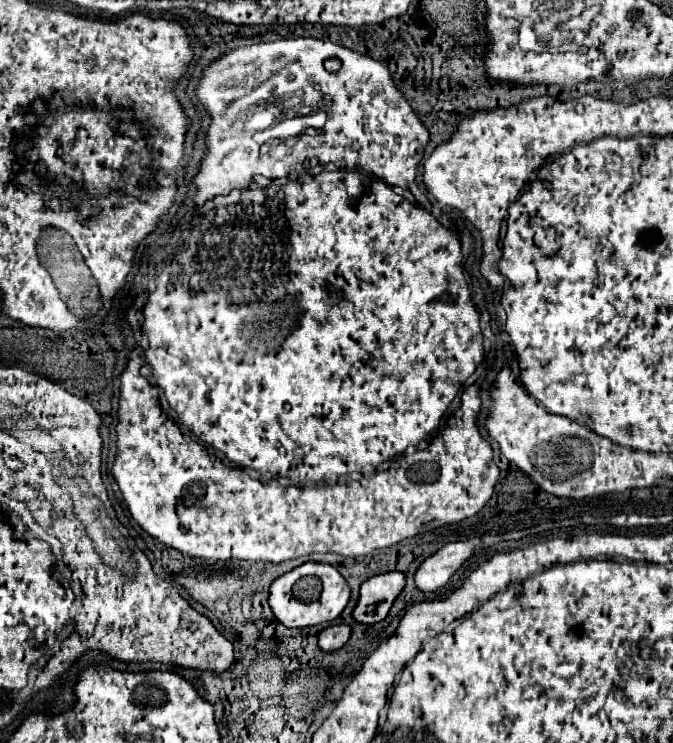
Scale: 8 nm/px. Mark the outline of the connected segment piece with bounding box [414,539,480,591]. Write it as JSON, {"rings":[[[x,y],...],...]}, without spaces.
{"rings":[[[468,539],[468,541],[456,541],[444,545],[438,553],[428,557],[416,571],[416,587],[420,591],[436,591],[442,589],[450,577],[464,565],[466,559],[470,559],[480,547],[480,539]]]}

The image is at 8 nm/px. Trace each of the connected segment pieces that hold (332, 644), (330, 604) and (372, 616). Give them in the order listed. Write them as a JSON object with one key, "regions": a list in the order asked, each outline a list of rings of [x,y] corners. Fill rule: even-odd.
{"regions":[[[[340,623],[340,625],[330,625],[318,633],[318,645],[324,651],[336,651],[340,649],[348,639],[350,639],[350,627]]],[[[308,561],[282,577],[278,577],[270,587],[270,607],[276,619],[286,627],[312,627],[320,623],[328,623],[340,617],[344,607],[350,601],[350,587],[346,579],[326,563]]],[[[400,571],[380,573],[370,577],[360,587],[360,599],[354,607],[354,619],[358,623],[378,623],[382,621],[398,593],[404,589],[406,577]]]]}

